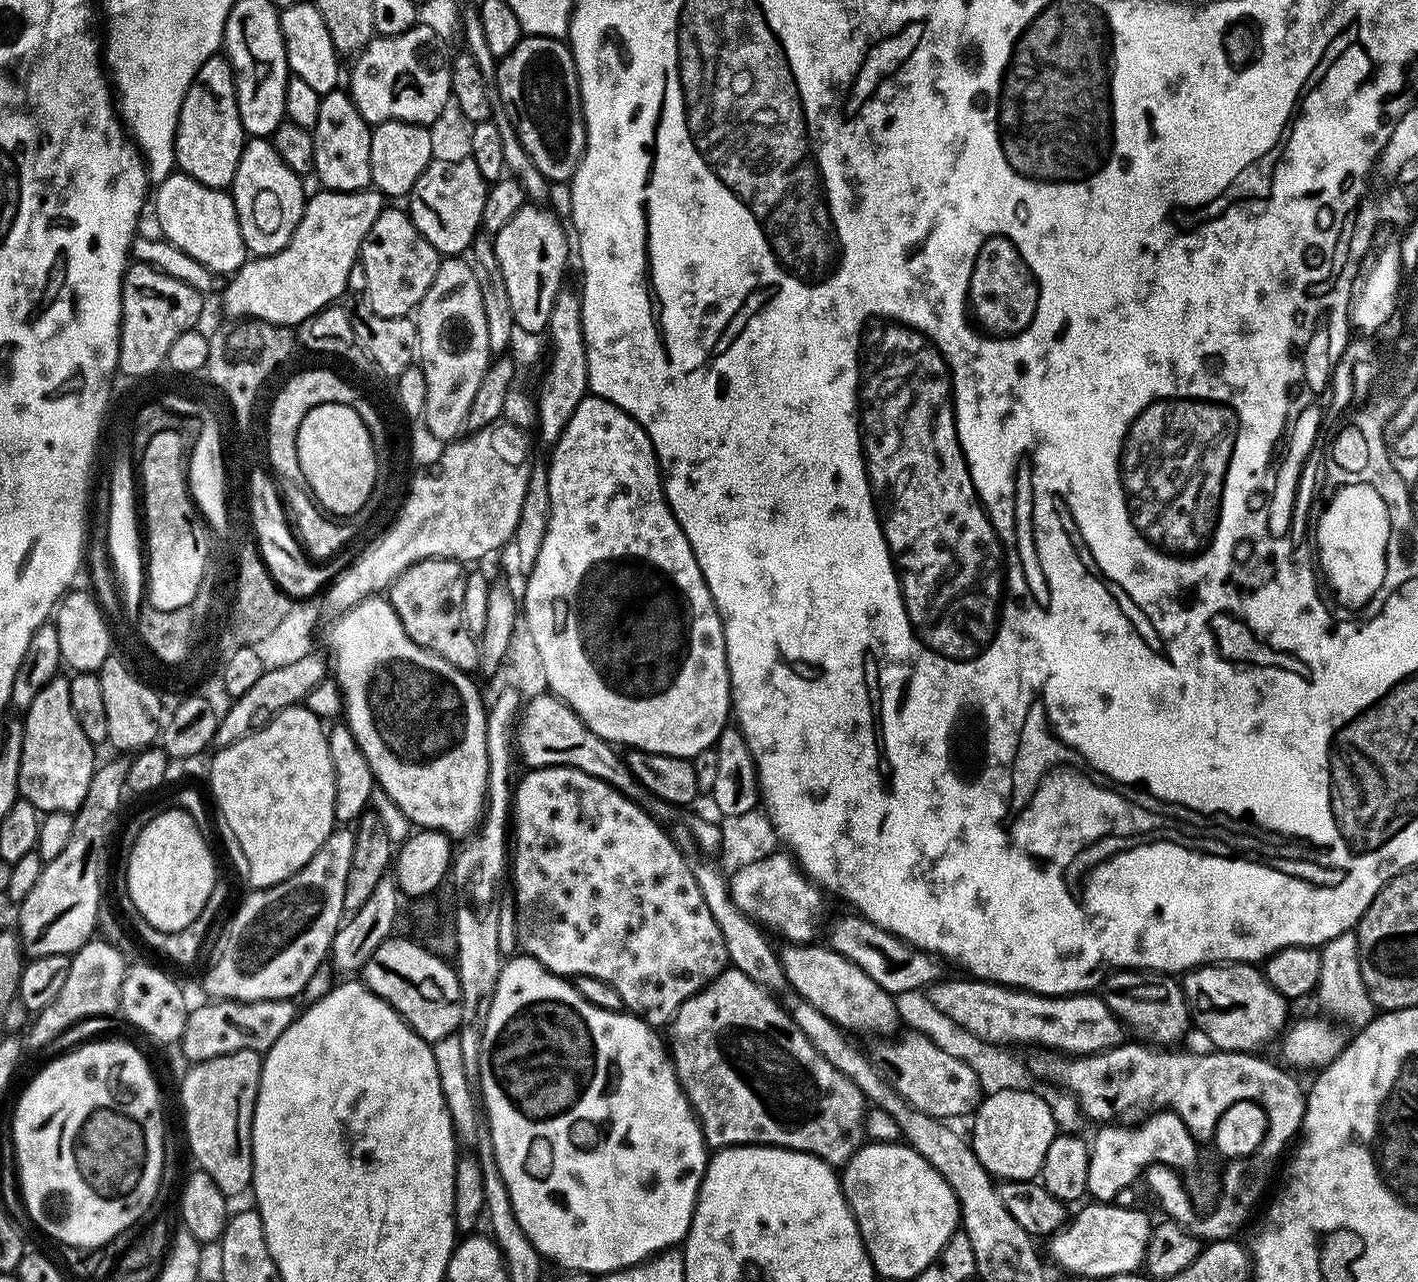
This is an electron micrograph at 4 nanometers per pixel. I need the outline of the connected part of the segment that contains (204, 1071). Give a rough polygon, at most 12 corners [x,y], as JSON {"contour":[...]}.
{"contour":[[238,1050],[180,1084],[188,1148],[229,1198],[252,1186],[264,1061]]}

